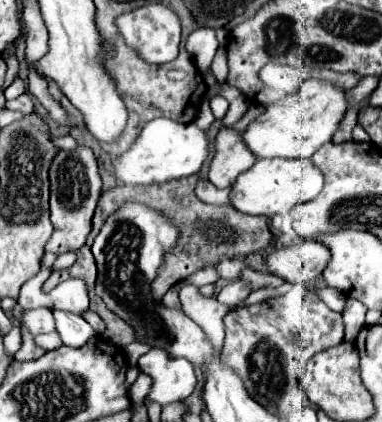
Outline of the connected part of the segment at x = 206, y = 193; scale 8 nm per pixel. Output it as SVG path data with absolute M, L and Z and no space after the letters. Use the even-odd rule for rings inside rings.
M201 174L201 180L197 182L197 188L195 188L195 194L207 202L207 204L219 204L219 206L231 206L231 200L229 200L229 190L231 188L217 188L213 186L205 174Z

